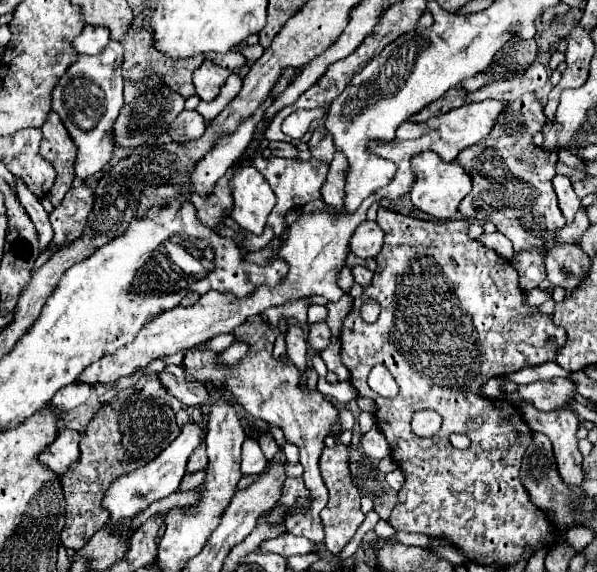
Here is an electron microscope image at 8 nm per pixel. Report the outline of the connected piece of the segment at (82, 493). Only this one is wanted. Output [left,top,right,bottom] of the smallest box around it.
[60,392,180,550]

